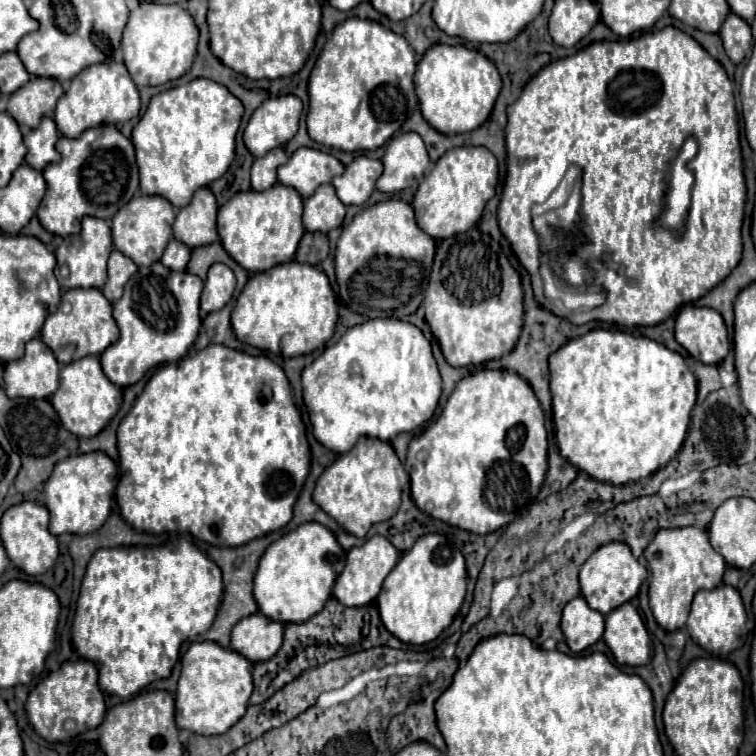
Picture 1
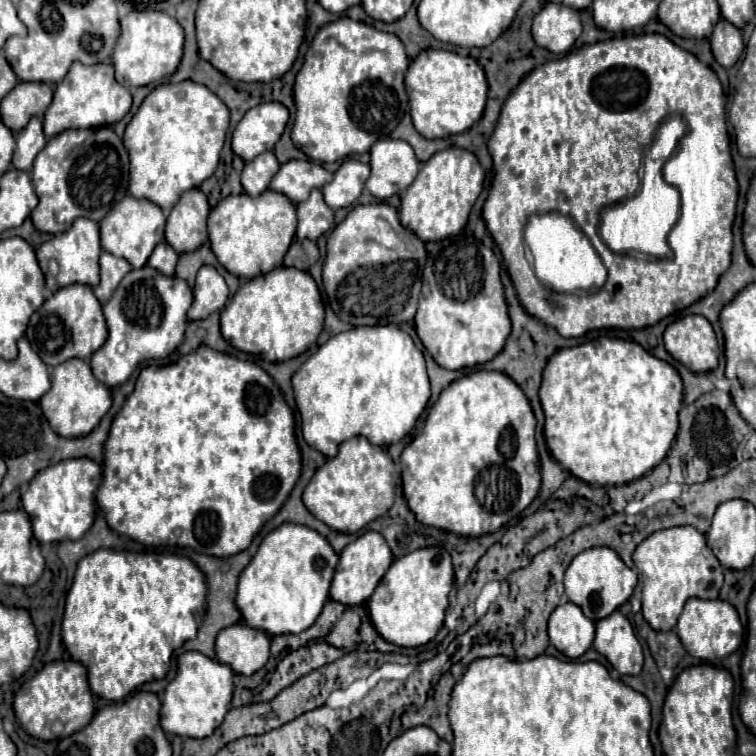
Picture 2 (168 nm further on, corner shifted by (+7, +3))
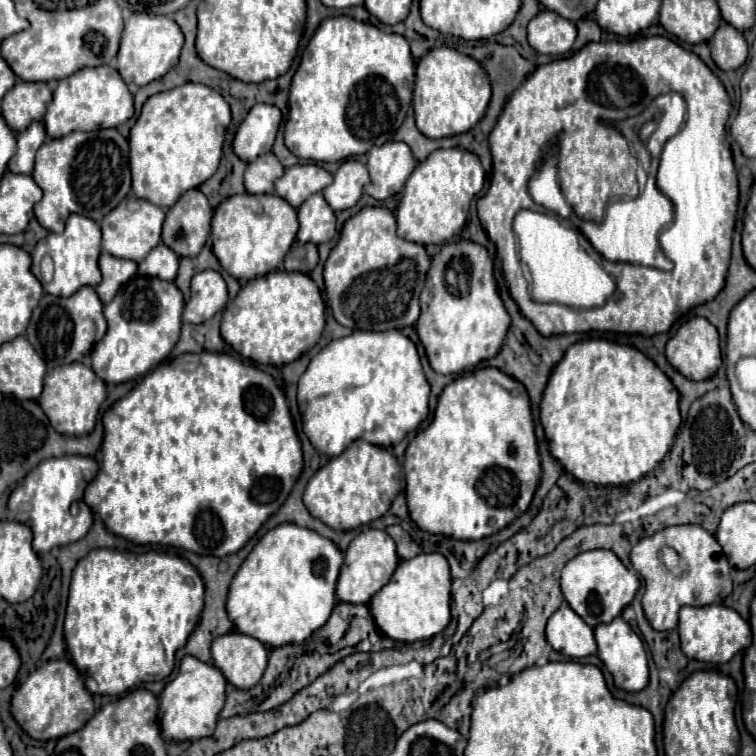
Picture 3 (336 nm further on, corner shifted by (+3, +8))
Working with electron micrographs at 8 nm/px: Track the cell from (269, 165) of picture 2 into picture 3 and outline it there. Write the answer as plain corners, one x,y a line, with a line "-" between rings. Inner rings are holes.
274,153
260,155
246,167
244,185
246,191
252,195
268,195
274,193
274,181
284,175
282,163
276,159

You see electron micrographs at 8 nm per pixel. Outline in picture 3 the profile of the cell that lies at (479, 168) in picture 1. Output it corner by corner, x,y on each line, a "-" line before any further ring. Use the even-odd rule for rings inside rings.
436,149
426,161
416,165
404,185
402,199
396,209
398,235
420,245
450,241
462,231
470,203
482,187
484,169
474,153
466,149

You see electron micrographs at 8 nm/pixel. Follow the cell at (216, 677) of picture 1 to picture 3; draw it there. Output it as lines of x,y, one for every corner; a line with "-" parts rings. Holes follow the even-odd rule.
186,655
180,661
180,671
176,679
172,679
160,693
158,719
160,719
162,737
172,741
194,741
212,735
218,715
224,707
224,699
226,699
224,689
226,689
226,679
214,665
202,663

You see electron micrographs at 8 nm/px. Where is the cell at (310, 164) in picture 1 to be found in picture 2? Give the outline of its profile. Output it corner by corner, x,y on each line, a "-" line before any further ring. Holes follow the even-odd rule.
288,160
280,166
278,174
270,182
270,188
286,194
294,204
306,200
312,188
322,188
334,178
322,164
314,160

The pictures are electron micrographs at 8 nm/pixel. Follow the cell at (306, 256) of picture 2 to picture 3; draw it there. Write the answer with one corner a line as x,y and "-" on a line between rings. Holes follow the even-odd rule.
294,243
284,259
286,271
298,271
298,273
310,273
318,263
318,249
314,243

